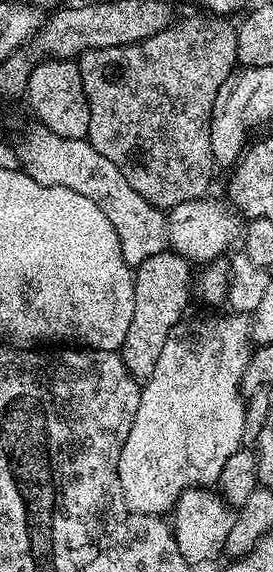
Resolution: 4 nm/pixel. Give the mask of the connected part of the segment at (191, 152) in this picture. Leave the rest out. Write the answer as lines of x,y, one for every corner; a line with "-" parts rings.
200,16
175,20
164,31
136,45
93,49
77,58
90,112
86,132
90,145
96,147
104,159
116,163
120,175
124,175
148,203
163,211
211,192
210,180
216,171
210,134
213,104
217,91
239,64
237,28
221,16

